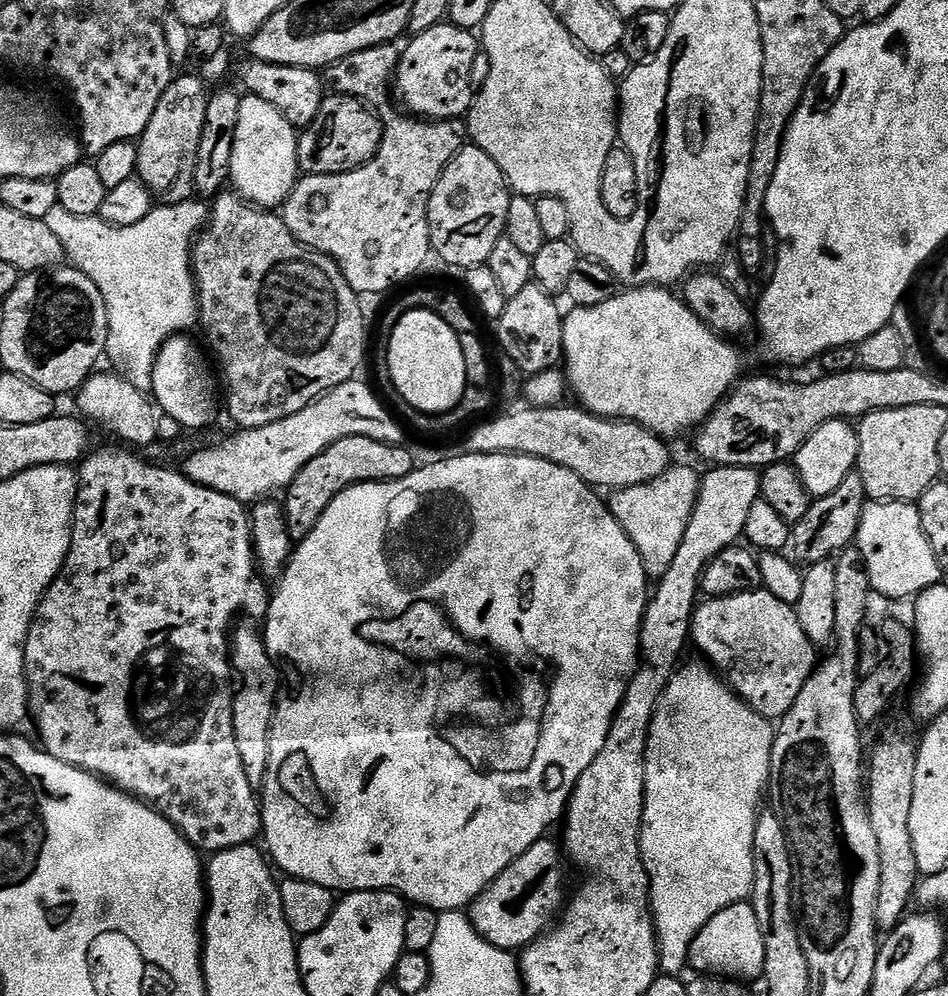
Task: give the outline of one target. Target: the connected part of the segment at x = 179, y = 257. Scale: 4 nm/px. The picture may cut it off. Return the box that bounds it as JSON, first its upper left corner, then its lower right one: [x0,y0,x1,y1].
[47,198,210,393]

